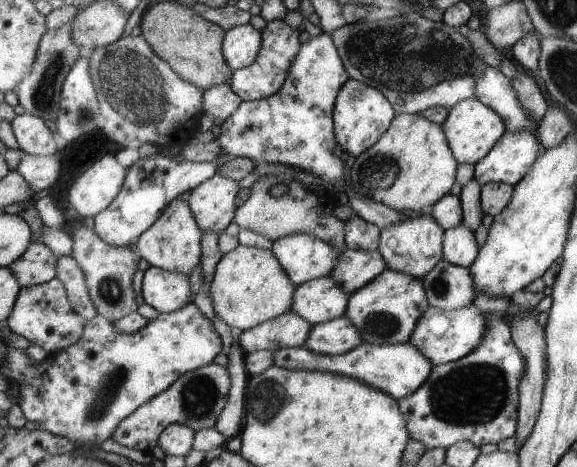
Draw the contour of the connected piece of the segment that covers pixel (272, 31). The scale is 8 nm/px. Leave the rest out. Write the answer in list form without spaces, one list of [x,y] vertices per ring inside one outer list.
[[[275,19],[266,25],[262,31],[262,49],[259,51],[257,60],[249,66],[234,71],[230,80],[233,90],[244,101],[261,100],[273,96],[279,92],[279,87],[287,78],[289,66],[293,65],[299,49],[302,48],[297,40],[297,28],[289,28],[283,19]]]

